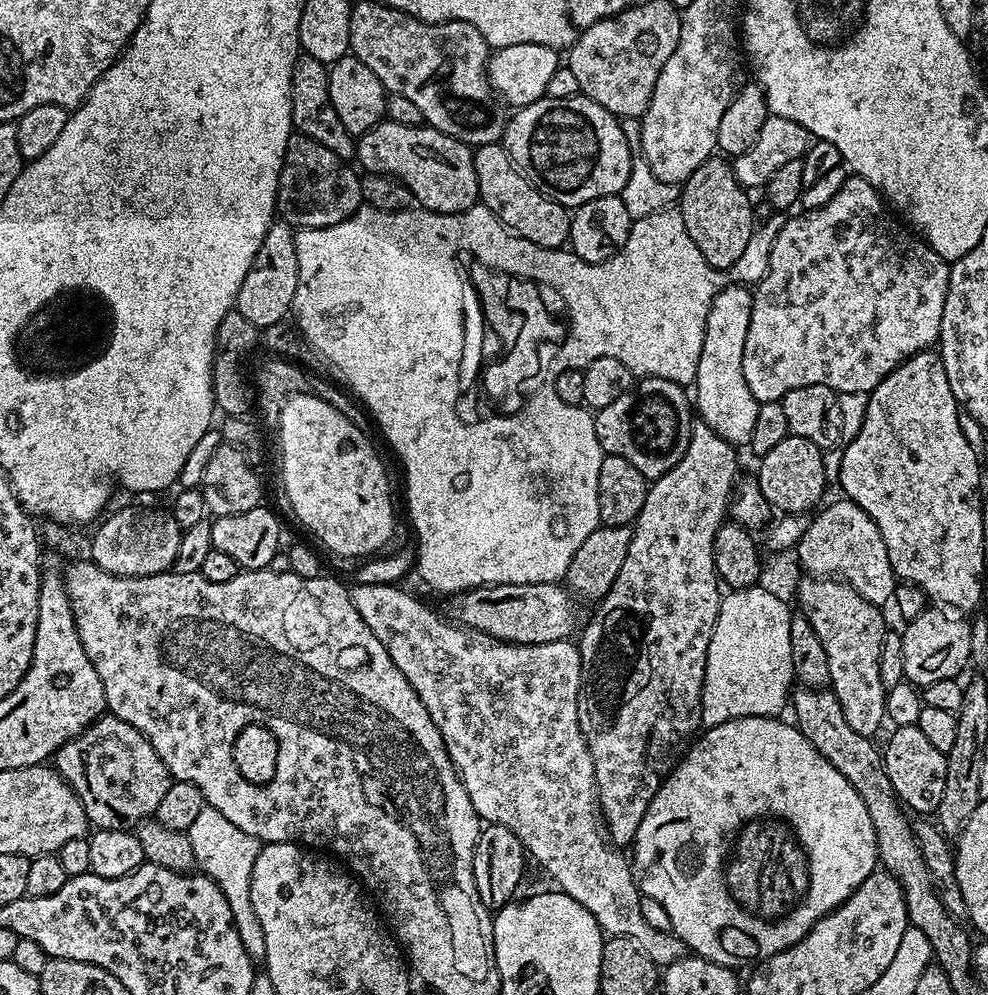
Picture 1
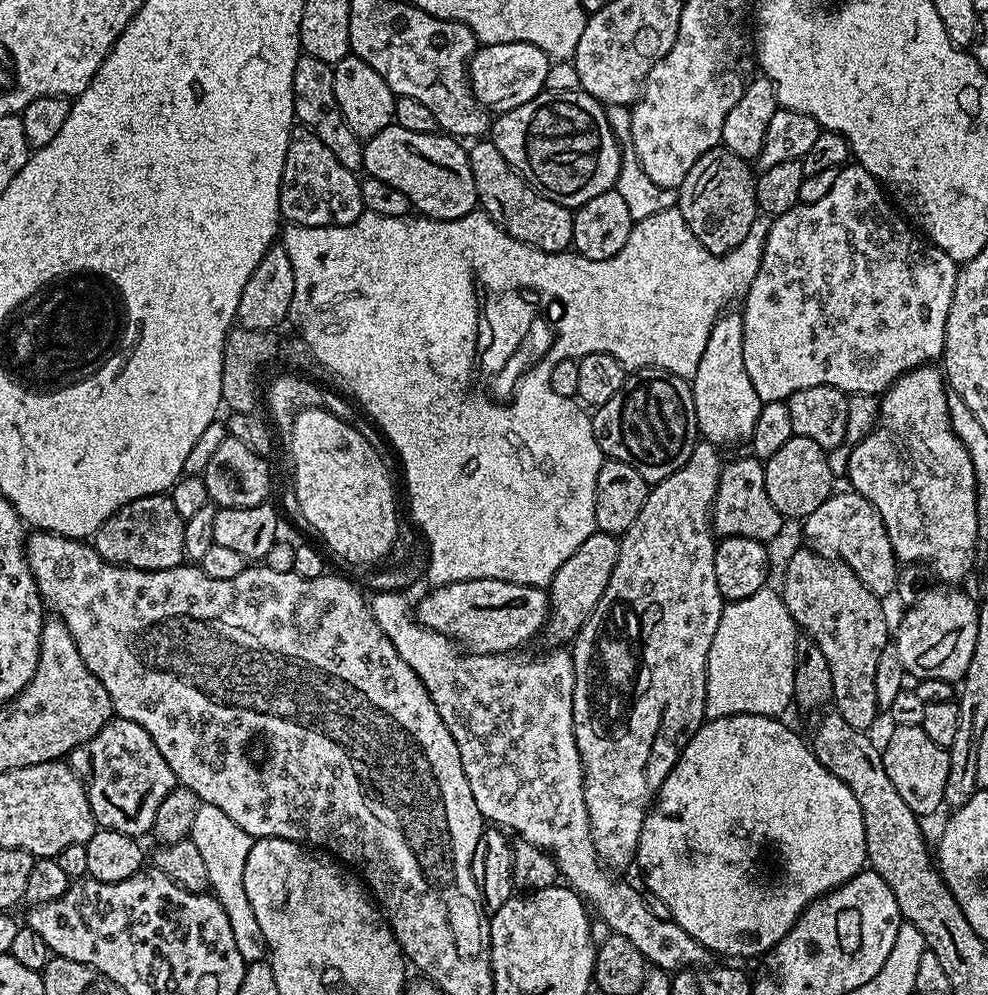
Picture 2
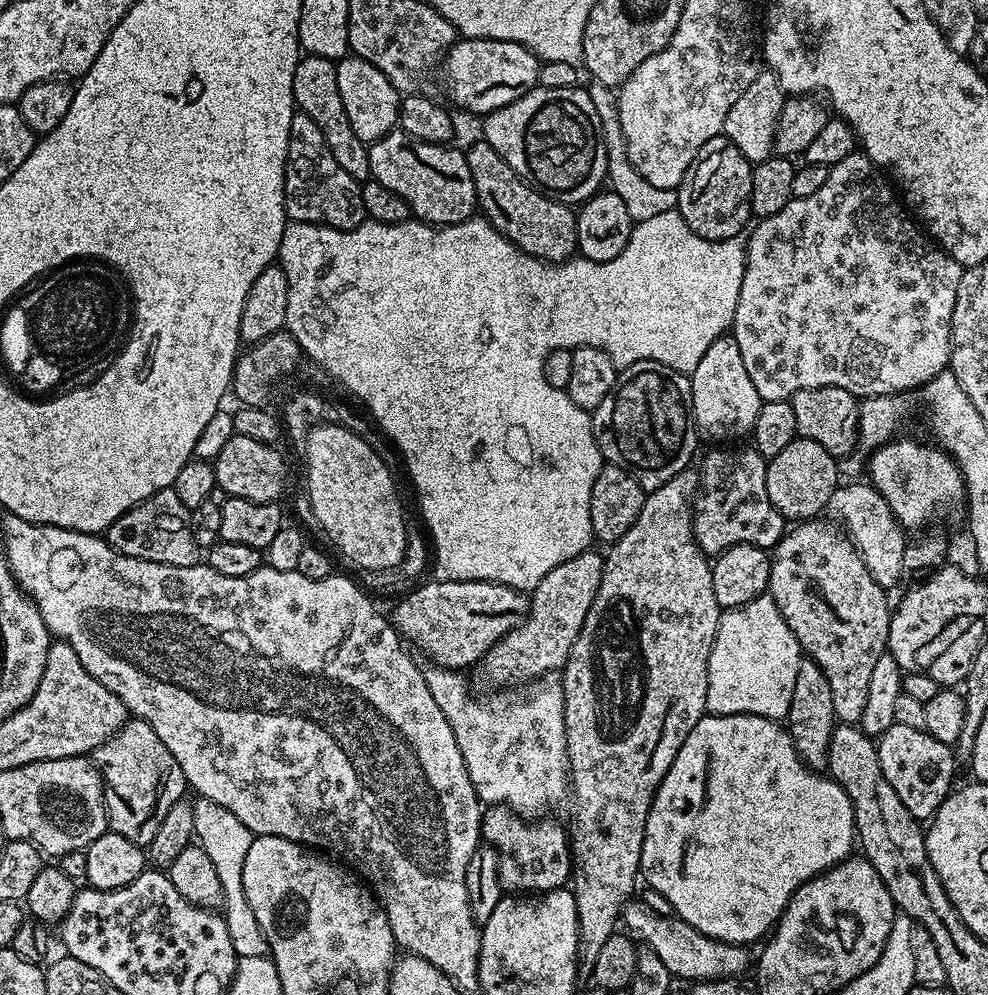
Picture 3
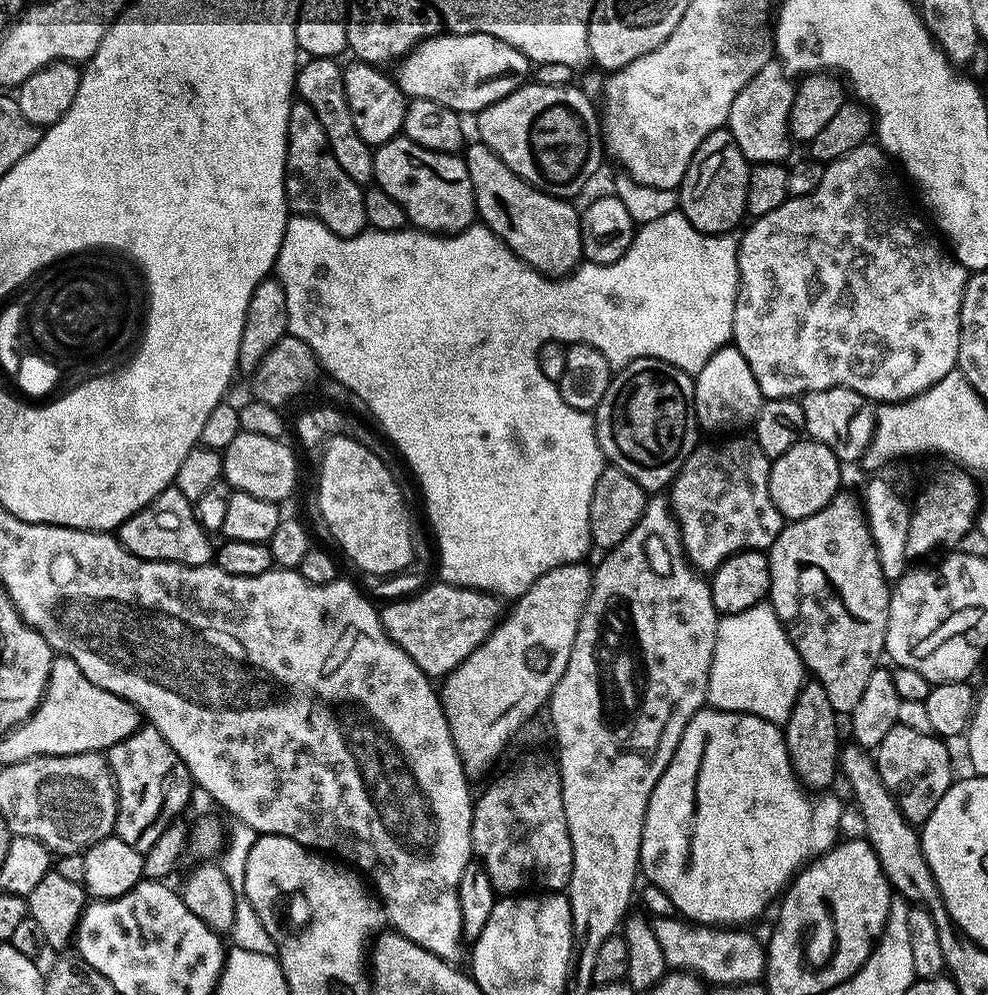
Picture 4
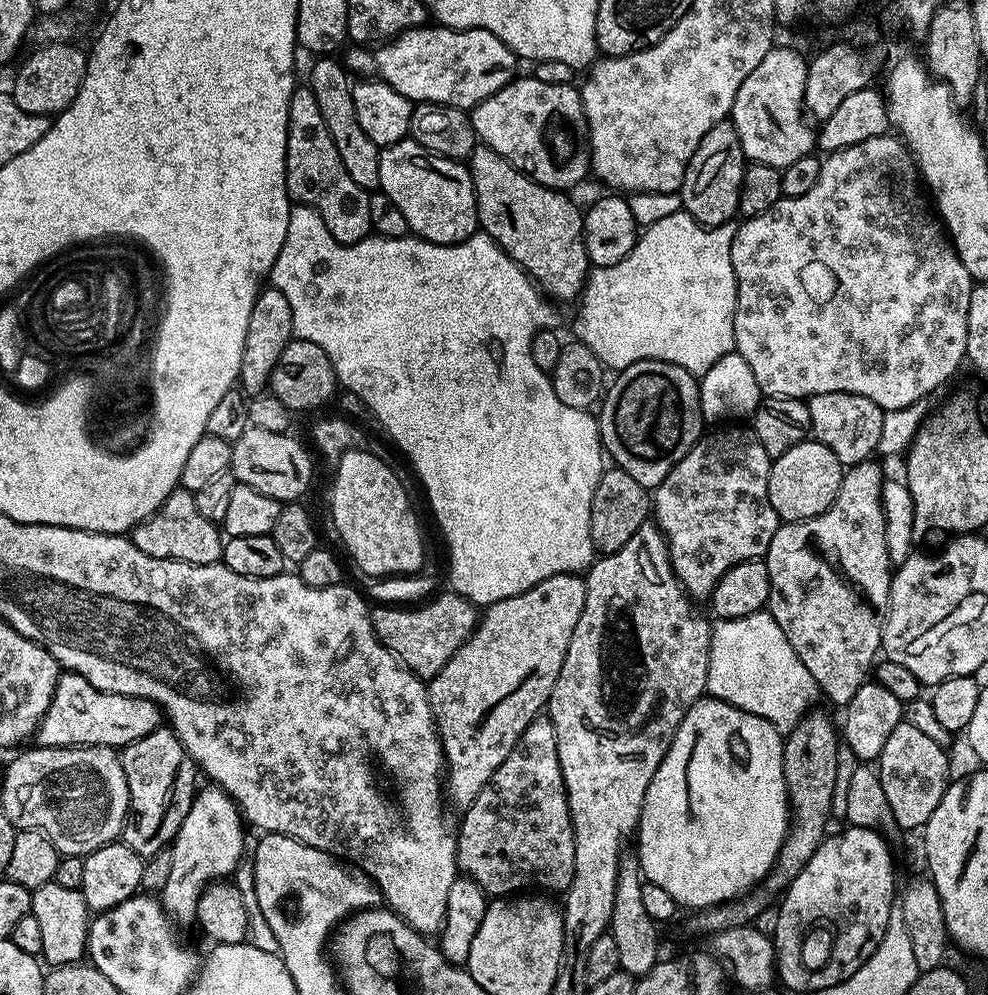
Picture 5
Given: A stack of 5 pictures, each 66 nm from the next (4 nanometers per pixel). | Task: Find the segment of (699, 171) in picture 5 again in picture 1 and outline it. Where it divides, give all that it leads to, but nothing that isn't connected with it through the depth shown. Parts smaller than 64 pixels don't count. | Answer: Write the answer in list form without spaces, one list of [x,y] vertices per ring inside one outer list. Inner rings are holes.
[[[724,158],[702,162],[702,166],[698,166],[698,170],[694,170],[694,174],[684,181],[678,210],[690,238],[694,238],[694,246],[702,250],[702,258],[706,258],[711,268],[732,270],[738,258],[742,258],[742,250],[746,250],[754,231],[752,204],[748,196],[749,193],[738,182],[732,164]]]

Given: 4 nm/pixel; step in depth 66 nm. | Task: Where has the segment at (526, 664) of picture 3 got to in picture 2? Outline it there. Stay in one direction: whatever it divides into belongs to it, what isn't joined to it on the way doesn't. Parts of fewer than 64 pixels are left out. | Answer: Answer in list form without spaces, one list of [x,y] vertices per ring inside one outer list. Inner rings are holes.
[[[595,531],[554,575],[551,584],[547,585],[548,593],[548,622],[546,636],[553,640],[553,645],[564,646],[575,641],[576,633],[580,627],[590,618],[594,606],[598,606],[598,598],[606,590],[610,582],[610,574],[614,574],[614,562],[618,562],[618,550],[620,541],[609,532]],[[568,640],[568,641],[567,641]],[[566,643],[566,644],[564,644]]]

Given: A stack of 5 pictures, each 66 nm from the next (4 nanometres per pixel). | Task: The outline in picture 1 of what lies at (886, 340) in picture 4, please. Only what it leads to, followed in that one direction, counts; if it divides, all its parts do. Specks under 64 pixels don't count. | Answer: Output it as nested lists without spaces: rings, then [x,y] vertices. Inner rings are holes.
[[[852,174],[826,206],[801,211],[801,216],[779,225],[768,273],[752,292],[752,321],[742,353],[742,372],[760,404],[775,404],[790,390],[815,384],[830,386],[838,394],[867,394],[906,358],[931,349],[939,341],[949,261],[915,235],[892,236],[887,211],[886,201],[876,188]]]

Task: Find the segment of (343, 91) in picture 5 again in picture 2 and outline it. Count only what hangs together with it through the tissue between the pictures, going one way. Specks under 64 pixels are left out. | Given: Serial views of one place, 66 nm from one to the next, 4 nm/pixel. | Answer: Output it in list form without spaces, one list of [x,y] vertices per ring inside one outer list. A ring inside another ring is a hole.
[[[302,54],[294,66],[294,110],[295,119],[303,127],[308,128],[318,138],[322,138],[322,146],[346,166],[346,170],[359,173],[364,166],[364,146],[356,137],[354,130],[346,126],[346,118],[342,118],[342,110],[338,110],[338,98],[334,98],[334,74],[332,65],[322,62],[322,58],[314,58]]]

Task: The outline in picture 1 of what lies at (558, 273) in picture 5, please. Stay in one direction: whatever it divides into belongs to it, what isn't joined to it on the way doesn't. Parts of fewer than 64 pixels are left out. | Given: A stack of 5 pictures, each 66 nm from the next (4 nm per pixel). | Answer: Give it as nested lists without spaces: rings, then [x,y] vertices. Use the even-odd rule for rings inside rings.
[[[503,143],[479,145],[472,153],[472,161],[478,178],[479,203],[487,206],[505,228],[543,248],[564,248],[569,243],[572,225],[569,209],[543,196],[512,163]]]

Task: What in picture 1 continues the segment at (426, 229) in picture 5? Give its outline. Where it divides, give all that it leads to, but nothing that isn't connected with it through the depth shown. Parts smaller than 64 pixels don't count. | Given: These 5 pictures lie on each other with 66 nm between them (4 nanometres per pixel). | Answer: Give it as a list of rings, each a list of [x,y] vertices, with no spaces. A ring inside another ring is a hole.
[[[385,119],[356,140],[355,159],[360,160],[359,167],[364,172],[390,174],[406,182],[406,186],[410,186],[416,196],[419,207],[426,208],[429,212],[461,212],[477,203],[480,195],[472,153],[473,149],[469,145],[442,134],[437,128],[402,126],[398,122]]]

